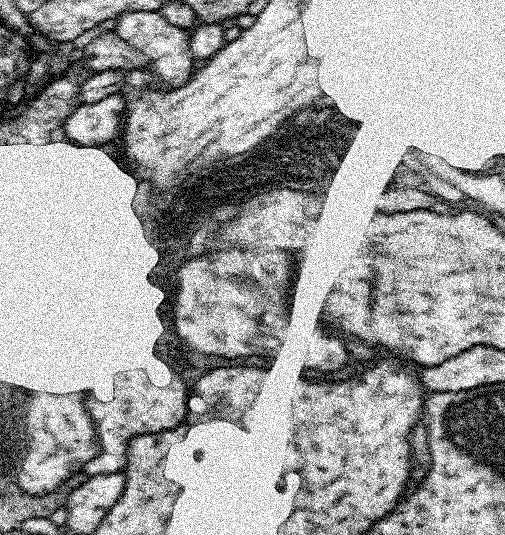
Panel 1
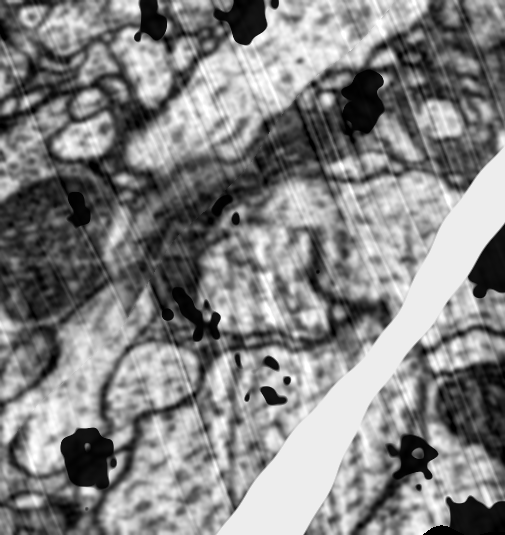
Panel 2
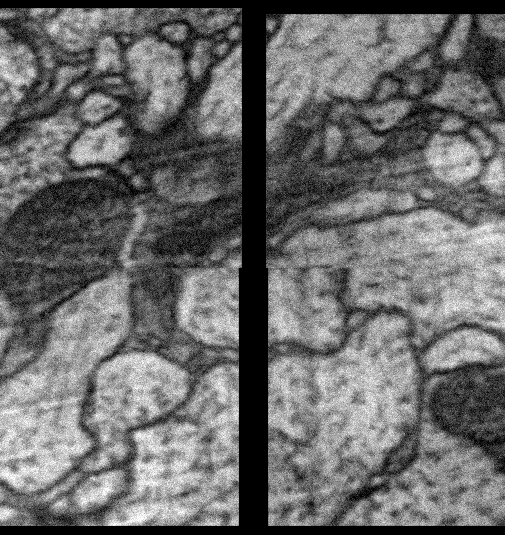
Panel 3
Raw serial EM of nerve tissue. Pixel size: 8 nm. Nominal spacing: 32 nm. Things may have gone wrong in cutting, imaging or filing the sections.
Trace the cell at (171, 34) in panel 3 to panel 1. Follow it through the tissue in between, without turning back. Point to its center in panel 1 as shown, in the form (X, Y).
(181, 15)

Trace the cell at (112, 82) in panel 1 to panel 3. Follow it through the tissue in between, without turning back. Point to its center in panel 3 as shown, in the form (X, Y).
(95, 107)

